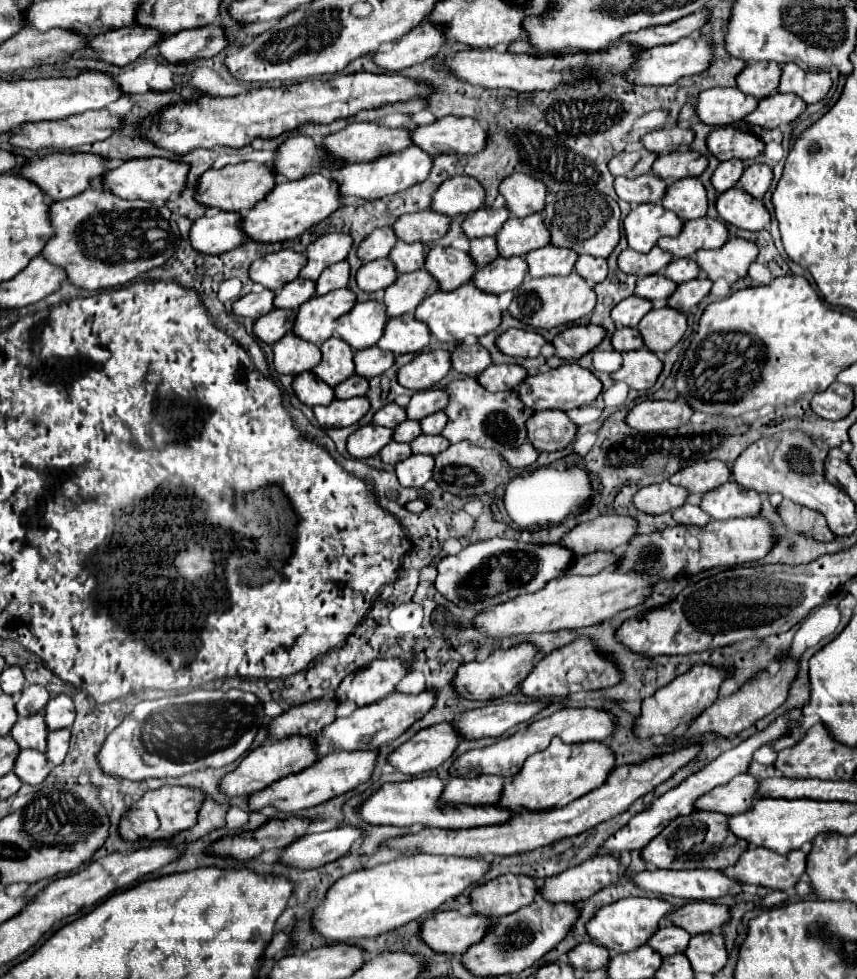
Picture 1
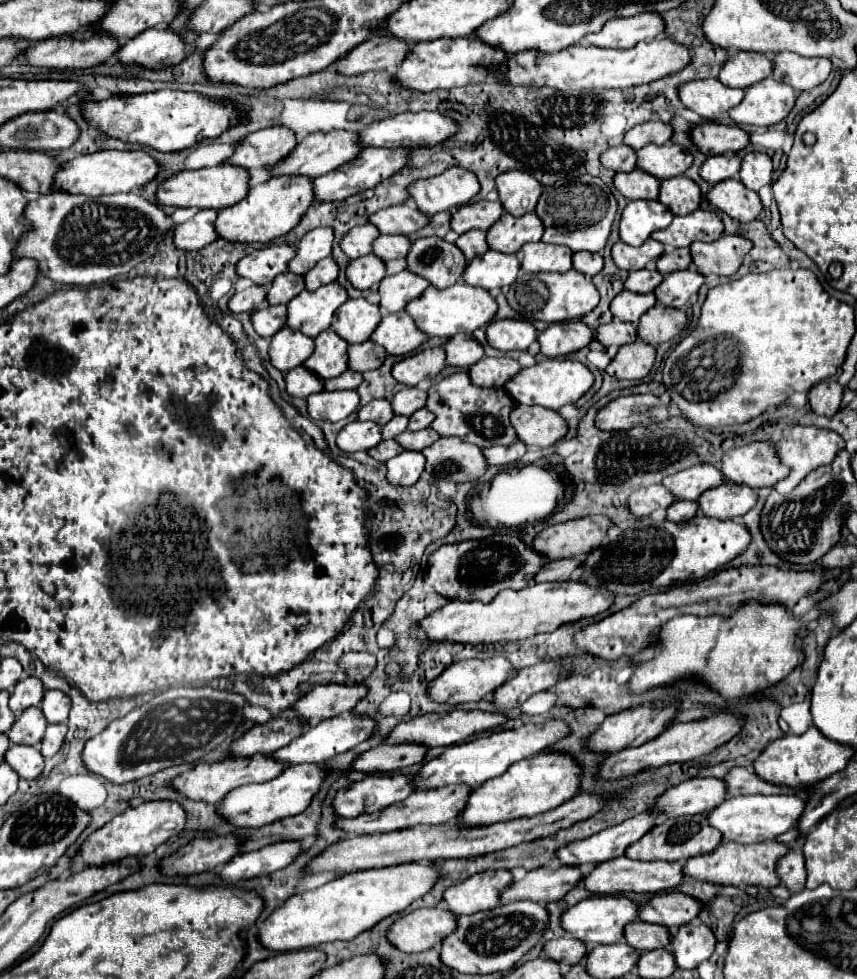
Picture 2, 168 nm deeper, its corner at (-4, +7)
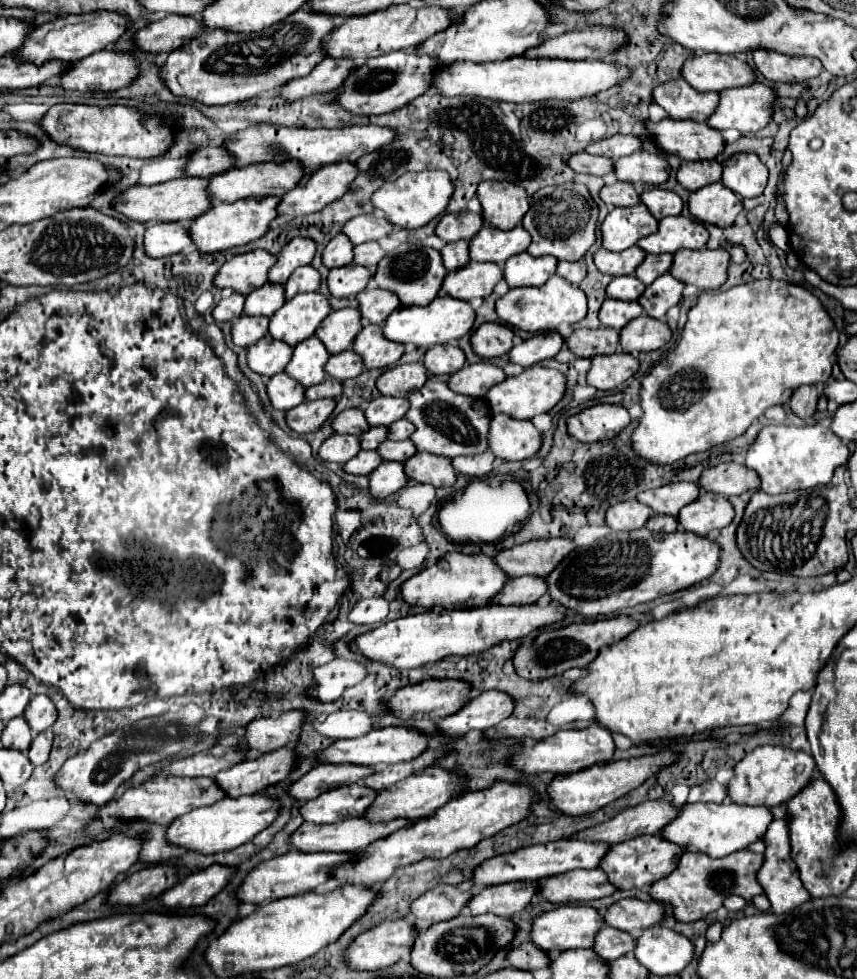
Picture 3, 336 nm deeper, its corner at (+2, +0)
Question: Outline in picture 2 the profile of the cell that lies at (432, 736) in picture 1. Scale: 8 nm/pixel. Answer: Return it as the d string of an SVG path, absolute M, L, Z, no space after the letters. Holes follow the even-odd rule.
M395 744L395 746L375 746L363 752L353 764L353 772L361 774L379 774L379 772L393 772L397 768L419 764L425 756L427 748L423 744Z

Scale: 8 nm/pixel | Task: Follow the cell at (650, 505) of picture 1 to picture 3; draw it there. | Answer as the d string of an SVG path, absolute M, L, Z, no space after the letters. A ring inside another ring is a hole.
M629 499L625 503L617 503L607 511L607 525L613 531L631 531L639 529L651 517L651 509L639 503L637 499Z

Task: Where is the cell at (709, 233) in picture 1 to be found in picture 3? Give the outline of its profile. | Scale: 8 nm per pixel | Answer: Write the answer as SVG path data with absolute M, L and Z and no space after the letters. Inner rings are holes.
M665 217L659 221L659 231L643 237L637 245L645 253L675 253L681 247L703 249L709 241L709 231L699 219L693 217Z

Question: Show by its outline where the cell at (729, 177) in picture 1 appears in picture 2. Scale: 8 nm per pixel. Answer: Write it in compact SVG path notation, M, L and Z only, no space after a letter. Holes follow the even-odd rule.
M721 154L721 156L709 156L703 166L699 168L699 174L709 184L717 184L727 178L735 178L739 172L741 158L737 154Z

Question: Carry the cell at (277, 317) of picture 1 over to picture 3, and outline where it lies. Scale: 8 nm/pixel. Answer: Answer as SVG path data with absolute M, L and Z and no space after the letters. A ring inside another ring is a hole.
M239 317L233 323L233 341L241 347L251 347L265 337L269 329L269 317Z

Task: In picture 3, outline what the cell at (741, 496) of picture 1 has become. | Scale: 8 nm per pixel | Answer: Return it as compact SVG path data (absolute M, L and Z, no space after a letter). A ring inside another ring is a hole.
M703 491L693 503L681 509L679 523L685 531L707 535L711 529L727 527L735 517L735 509L729 499Z

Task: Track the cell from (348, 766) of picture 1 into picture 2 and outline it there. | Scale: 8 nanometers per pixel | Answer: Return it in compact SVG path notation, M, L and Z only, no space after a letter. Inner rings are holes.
M301 764L285 768L277 778L263 784L247 784L227 792L227 796L219 802L217 814L235 828L261 828L265 824L301 814L311 798L319 792L325 778L325 764Z

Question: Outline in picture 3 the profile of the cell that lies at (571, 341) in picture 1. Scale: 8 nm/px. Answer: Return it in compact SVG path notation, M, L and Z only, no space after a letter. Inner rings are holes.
M541 333L525 339L509 351L509 361L521 367L531 367L543 359L555 357L565 347L565 339L559 333Z

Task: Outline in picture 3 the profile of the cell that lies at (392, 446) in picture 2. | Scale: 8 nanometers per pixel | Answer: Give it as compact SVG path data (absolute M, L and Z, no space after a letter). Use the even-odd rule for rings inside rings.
M359 451L357 457L353 457L345 463L345 471L353 473L353 475L369 475L381 461L383 459L381 459L381 455L377 455L377 451Z

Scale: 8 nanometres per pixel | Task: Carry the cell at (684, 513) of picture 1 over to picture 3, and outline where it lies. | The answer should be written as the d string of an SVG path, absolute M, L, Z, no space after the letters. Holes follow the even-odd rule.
M651 515L645 527L647 527L647 529L651 529L651 531L673 533L673 531L677 531L677 529L679 529L679 523L677 523L677 519L675 519L675 517L671 517L671 515Z

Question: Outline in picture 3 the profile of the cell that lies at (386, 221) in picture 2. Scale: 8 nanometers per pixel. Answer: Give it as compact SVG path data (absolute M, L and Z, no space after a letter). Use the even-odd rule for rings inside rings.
M361 215L345 223L343 231L349 235L353 245L361 245L365 241L379 241L381 237L387 237L395 227L385 217L377 215Z

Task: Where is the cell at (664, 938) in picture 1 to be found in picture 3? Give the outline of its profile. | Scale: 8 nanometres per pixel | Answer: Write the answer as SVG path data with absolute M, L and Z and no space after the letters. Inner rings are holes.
M605 925L597 933L593 951L597 955L603 955L601 957L603 961L613 961L613 959L619 959L621 955L633 953L633 943L637 943L637 939L633 935L629 935L625 931L617 931L617 929Z

